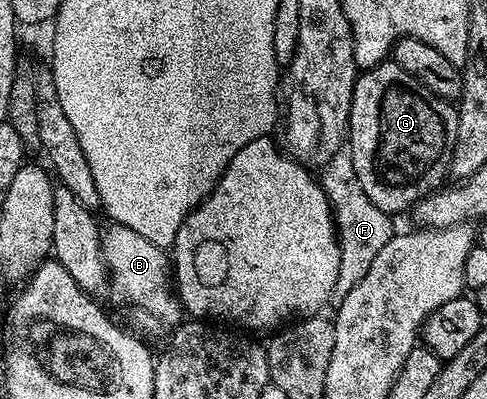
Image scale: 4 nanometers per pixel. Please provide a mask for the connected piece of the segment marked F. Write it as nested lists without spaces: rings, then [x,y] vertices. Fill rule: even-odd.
[[[347,146],[340,147],[322,167],[319,183],[333,210],[334,229],[340,242],[339,273],[328,303],[330,307],[336,308],[358,284],[359,279],[367,274],[372,262],[375,262],[376,255],[394,236],[395,228],[391,224],[392,217],[379,210],[364,193],[358,175],[355,174],[355,164]]]

